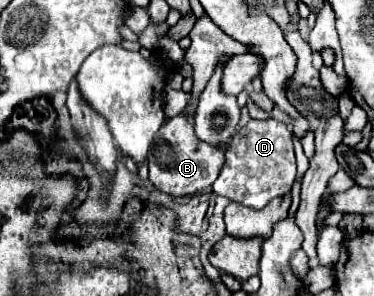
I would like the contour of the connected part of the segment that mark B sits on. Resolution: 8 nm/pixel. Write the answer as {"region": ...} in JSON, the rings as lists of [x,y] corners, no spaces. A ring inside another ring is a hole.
{"region":[[[179,114],[169,122],[165,122],[155,134],[155,140],[151,144],[151,152],[147,158],[149,180],[157,190],[165,194],[189,196],[209,188],[219,176],[223,162],[225,162],[223,150],[197,140],[193,134],[193,122],[189,122],[183,114]]]}

